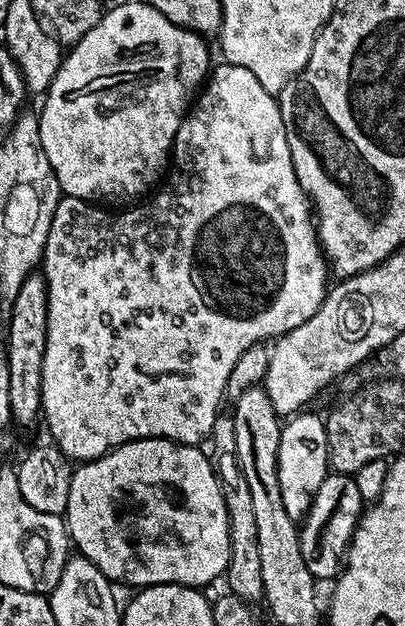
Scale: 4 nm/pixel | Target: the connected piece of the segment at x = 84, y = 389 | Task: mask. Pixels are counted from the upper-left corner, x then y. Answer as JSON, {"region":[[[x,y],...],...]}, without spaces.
{"region":[[[226,63],[217,65],[210,70],[205,84],[198,90],[183,118],[175,136],[169,172],[154,196],[134,207],[124,208],[127,209],[124,213],[115,214],[107,210],[110,208],[82,201],[80,197],[63,195],[57,203],[57,211],[53,211],[53,223],[49,227],[49,239],[41,262],[49,307],[45,363],[42,364],[41,373],[41,417],[45,425],[47,421],[50,440],[72,462],[92,461],[125,443],[146,437],[164,437],[182,445],[202,446],[203,440],[206,437],[208,440],[217,428],[215,420],[219,417],[219,404],[227,397],[229,375],[233,367],[237,367],[237,359],[245,356],[254,345],[278,339],[282,333],[293,331],[293,327],[301,327],[305,319],[319,310],[323,298],[327,296],[329,266],[315,231],[307,192],[297,179],[297,171],[293,171],[289,139],[285,139],[285,123],[281,119],[276,94],[265,91],[261,82],[245,67]]]}

